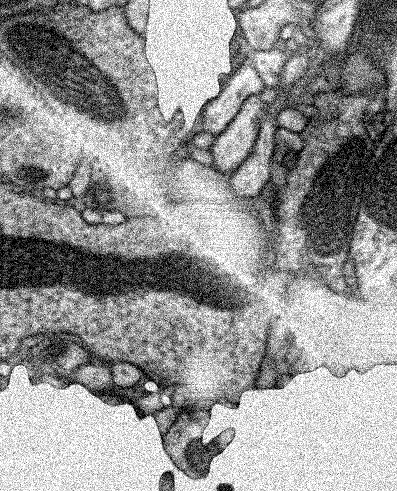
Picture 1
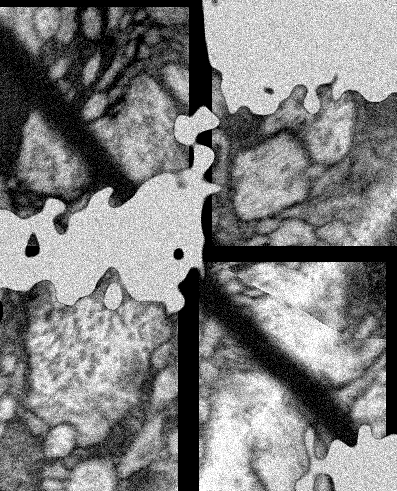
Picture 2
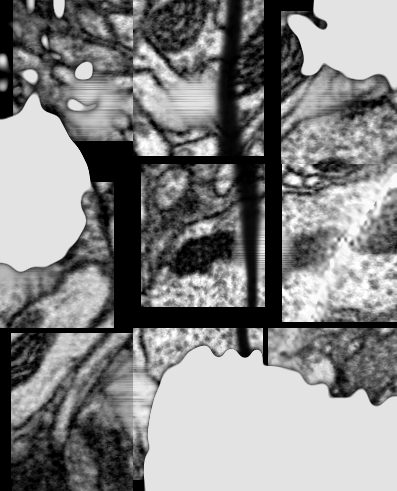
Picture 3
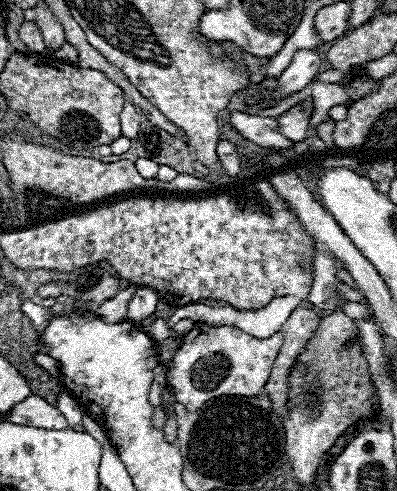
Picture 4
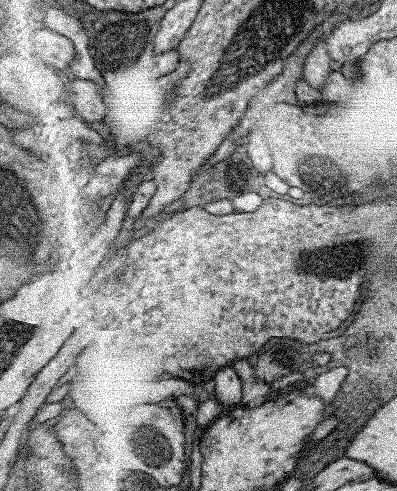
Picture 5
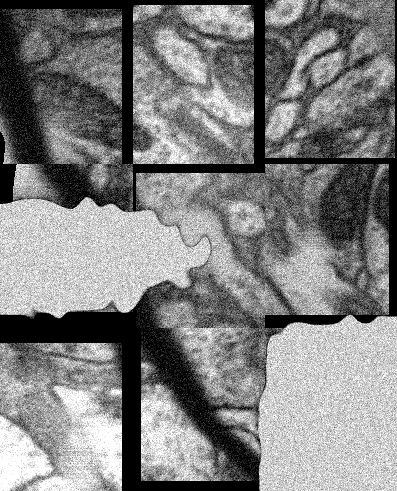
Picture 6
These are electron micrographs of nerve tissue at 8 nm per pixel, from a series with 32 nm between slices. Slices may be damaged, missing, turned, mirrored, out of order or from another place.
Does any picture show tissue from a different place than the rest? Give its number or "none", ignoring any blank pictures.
2

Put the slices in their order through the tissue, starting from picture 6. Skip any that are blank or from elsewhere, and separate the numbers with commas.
6, 5, 4, 3, 1

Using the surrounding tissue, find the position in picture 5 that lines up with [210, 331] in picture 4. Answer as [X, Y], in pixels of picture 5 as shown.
[157, 407]

